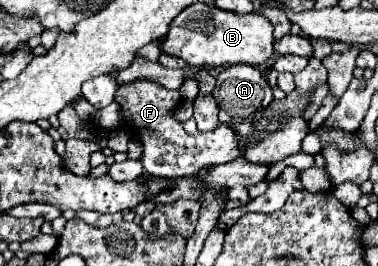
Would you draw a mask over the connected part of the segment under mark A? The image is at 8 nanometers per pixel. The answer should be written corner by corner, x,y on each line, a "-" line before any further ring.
229,66
219,72
213,98
219,104
219,120
233,124
267,106
273,94
259,68

